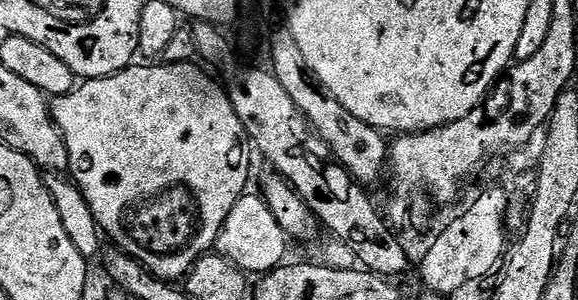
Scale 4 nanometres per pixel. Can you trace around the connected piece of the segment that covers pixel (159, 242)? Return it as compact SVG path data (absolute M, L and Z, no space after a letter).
M164 63L163 65L133 65L124 71L107 75L101 79L86 79L73 87L68 95L57 95L51 100L52 119L62 133L68 149L68 171L82 197L86 197L86 205L94 213L96 223L101 232L113 239L115 246L125 251L132 259L137 259L151 275L156 275L165 281L180 281L191 271L192 266L203 255L209 254L215 248L216 238L226 221L230 217L230 209L249 190L248 174L252 171L253 148L250 146L248 132L245 131L238 113L234 113L234 105L230 101L228 92L215 78L211 79L203 66L196 67L191 63Z

